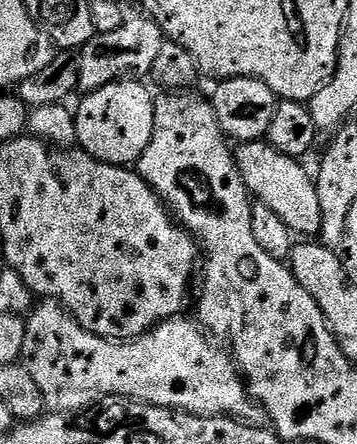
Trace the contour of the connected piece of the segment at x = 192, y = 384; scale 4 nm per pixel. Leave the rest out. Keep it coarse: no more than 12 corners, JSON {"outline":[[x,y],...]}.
{"outline":[[63,305],[25,321],[46,409],[102,398],[256,421],[232,355],[185,319],[133,340]]}

